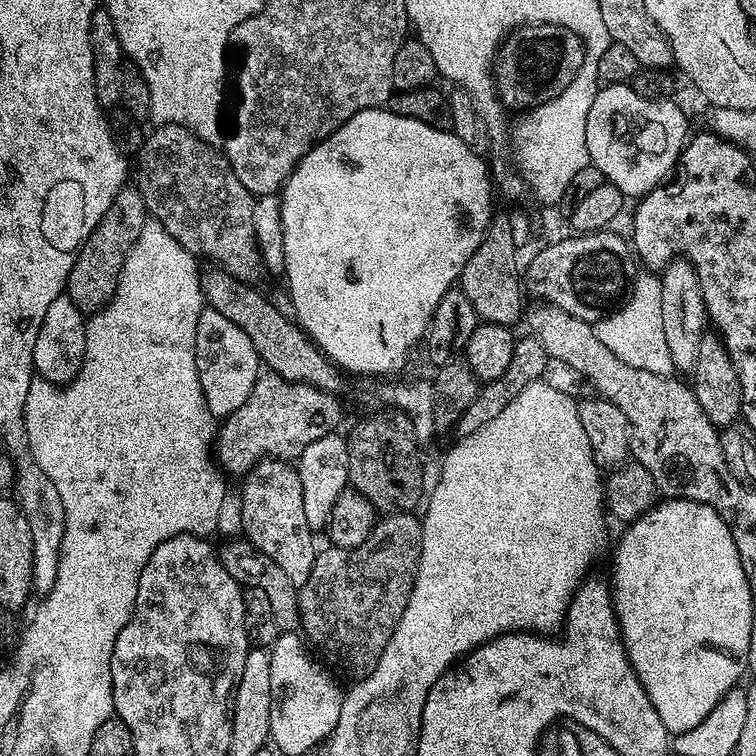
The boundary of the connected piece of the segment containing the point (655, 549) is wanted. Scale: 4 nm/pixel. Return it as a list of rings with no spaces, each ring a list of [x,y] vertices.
[[[661,499],[646,514],[642,514],[637,520],[631,521],[628,528],[620,536],[616,544],[616,553],[612,556],[612,580],[610,587],[616,606],[616,616],[620,619],[620,633],[624,639],[626,650],[650,702],[654,702],[654,710],[658,710],[658,718],[662,718],[662,726],[670,734],[679,734],[686,730],[694,730],[726,693],[741,683],[740,679],[746,676],[748,666],[748,651],[750,650],[750,634],[754,631],[752,624],[752,600],[754,593],[750,590],[746,570],[742,566],[742,558],[738,558],[738,546],[732,537],[732,530],[728,523],[710,506],[706,506],[697,500],[673,500]]]

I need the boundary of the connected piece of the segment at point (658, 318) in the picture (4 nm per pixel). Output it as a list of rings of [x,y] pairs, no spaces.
[[[644,270],[636,277],[628,299],[615,312],[595,321],[594,327],[602,346],[610,350],[622,362],[638,370],[650,370],[650,374],[671,376],[674,369],[670,346],[666,344],[666,333],[662,330],[662,286],[659,275]]]

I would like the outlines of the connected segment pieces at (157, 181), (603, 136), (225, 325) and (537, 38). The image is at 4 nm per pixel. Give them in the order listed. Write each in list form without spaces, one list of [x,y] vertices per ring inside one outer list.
[[[161,123],[160,128],[156,128],[152,133],[143,137],[142,143],[135,153],[134,159],[134,187],[140,191],[144,204],[148,208],[148,215],[151,219],[156,220],[167,230],[174,239],[183,246],[183,248],[195,254],[197,257],[209,256],[209,261],[215,262],[219,267],[224,268],[231,276],[235,276],[237,280],[245,282],[256,282],[262,273],[262,257],[260,254],[260,245],[256,243],[256,197],[250,190],[246,190],[246,186],[242,186],[242,182],[238,182],[238,178],[232,173],[231,166],[228,165],[228,158],[224,155],[219,147],[211,148],[207,143],[207,139],[194,135],[188,128],[183,128],[180,124]]]
[[[627,83],[601,87],[592,103],[586,124],[591,165],[597,167],[609,183],[618,186],[626,198],[644,196],[663,183],[679,163],[689,135],[688,120],[685,112],[672,102],[668,98],[642,98]]]
[[[207,306],[198,318],[196,365],[206,406],[217,418],[227,418],[234,410],[238,410],[238,406],[242,406],[242,402],[250,398],[254,382],[262,375],[262,361],[250,338],[246,338],[246,334],[241,328],[234,326],[230,318]]]
[[[525,24],[517,28],[503,45],[502,58],[494,65],[496,91],[501,101],[509,109],[528,110],[554,99],[577,74],[584,53],[583,40],[569,28],[557,24]]]

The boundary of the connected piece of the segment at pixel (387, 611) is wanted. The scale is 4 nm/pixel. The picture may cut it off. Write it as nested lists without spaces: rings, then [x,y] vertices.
[[[393,512],[377,523],[362,546],[325,548],[325,552],[324,549],[317,551],[310,578],[298,588],[300,628],[312,644],[314,642],[322,651],[329,652],[346,671],[353,672],[353,677],[363,678],[378,666],[378,658],[382,658],[382,650],[386,650],[386,642],[390,642],[390,634],[394,634],[398,618],[402,618],[402,610],[406,610],[410,602],[422,554],[422,520],[412,512]]]

